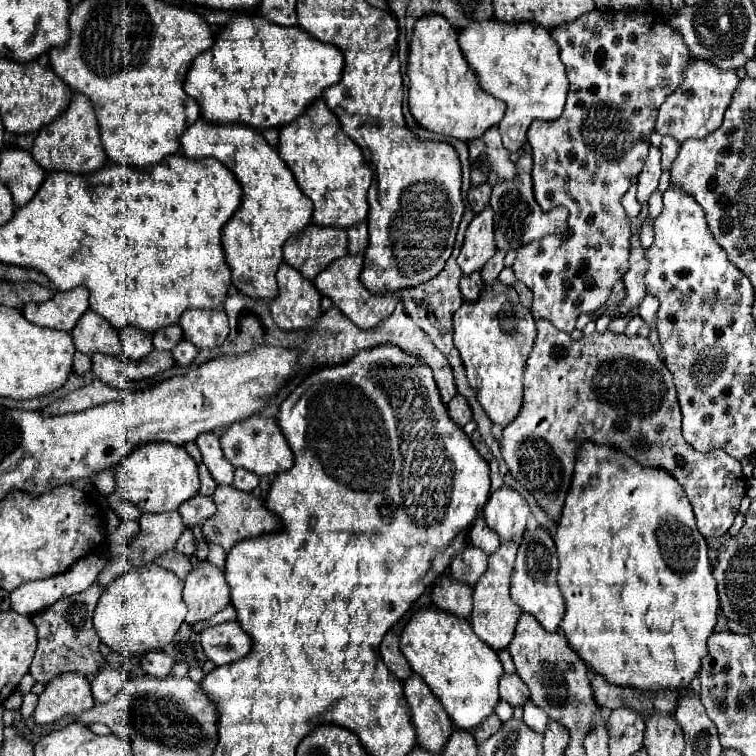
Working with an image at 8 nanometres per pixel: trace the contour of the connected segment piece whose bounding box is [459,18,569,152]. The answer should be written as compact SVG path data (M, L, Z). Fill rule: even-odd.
M495 18L475 20L459 32L459 46L477 74L481 88L507 104L499 130L503 146L509 152L517 152L523 146L527 128L535 118L555 120L561 116L569 82L565 66L559 60L557 42L551 38L547 28L529 22L503 22Z

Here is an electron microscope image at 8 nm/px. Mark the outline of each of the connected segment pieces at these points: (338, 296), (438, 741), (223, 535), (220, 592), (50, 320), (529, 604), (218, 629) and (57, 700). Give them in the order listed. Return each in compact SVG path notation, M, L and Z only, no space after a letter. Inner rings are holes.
M347 254L343 258L337 258L329 264L329 268L321 270L311 282L313 286L319 290L321 296L327 296L331 298L331 302L349 318L353 320L353 324L361 326L361 328L373 328L377 326L381 320L385 320L387 316L393 314L393 308L397 304L397 294L393 296L373 296L369 290L365 290L365 286L357 280L359 272L361 272L361 262L363 262L363 256L355 254Z
M411 674L405 682L405 698L411 708L413 726L417 732L417 744L421 748L441 752L449 734L453 732L453 722L437 696L429 690L425 680L417 674Z
M217 486L213 490L211 498L215 502L215 506L217 506L217 512L209 520L205 520L201 524L201 530L203 530L203 536L207 538L207 542L219 544L227 552L239 540L269 534L269 532L279 528L279 518L263 506L261 498L257 498L257 496L249 494L249 492L237 492L237 488L233 488L233 486Z
M197 560L185 578L183 600L189 608L185 622L207 620L229 604L229 586L221 568L209 560Z
M85 286L69 292L55 292L47 302L29 302L23 306L23 316L45 328L71 332L81 314L89 308L89 292Z
M543 528L525 530L523 540L519 544L515 568L511 574L511 598L515 600L517 606L521 606L523 612L533 614L541 622L541 626L547 628L549 632L557 632L559 622L565 612L565 600L563 600L557 580L555 580L557 568L559 568L559 562L557 562L555 542L553 542L551 534Z
M237 620L207 626L199 636L205 656L215 662L215 666L241 660L251 650L251 638L247 636L247 632L241 630Z
M65 672L53 678L39 696L33 720L37 724L51 724L67 714L81 714L93 708L89 680L79 672Z

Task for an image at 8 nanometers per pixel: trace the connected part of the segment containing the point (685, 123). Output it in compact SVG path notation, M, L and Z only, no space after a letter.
M691 56L687 60L683 74L685 74L683 82L659 106L657 120L655 120L655 130L659 134L673 136L677 142L683 142L687 138L701 138L717 130L721 126L723 112L729 106L731 96L739 82L739 76L735 70L721 70L711 60L701 60L697 56Z

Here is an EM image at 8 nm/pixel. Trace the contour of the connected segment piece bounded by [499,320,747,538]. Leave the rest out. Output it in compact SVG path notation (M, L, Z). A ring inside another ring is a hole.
M539 320L537 340L525 368L523 408L517 414L517 418L503 428L499 446L501 446L503 460L507 462L513 478L519 480L523 488L535 496L539 506L547 510L553 520L557 520L561 514L561 504L565 500L565 494L569 490L571 476L573 476L575 454L585 440L595 440L597 444L611 444L623 450L625 454L629 454L631 458L639 460L639 464L643 466L659 466L669 470L685 488L685 494L689 496L689 502L697 518L697 528L705 538L709 536L719 538L727 534L727 530L731 528L739 512L739 504L747 490L741 464L721 448L715 448L703 454L683 440L681 412L677 404L673 376L665 368L665 364L659 360L651 342L643 336L617 334L617 332L611 332L609 328L605 332L571 340L569 334L557 330L549 320ZM605 374L607 374L607 380L611 382L607 388L605 386L601 388L599 384L595 384L595 378L601 380Z

